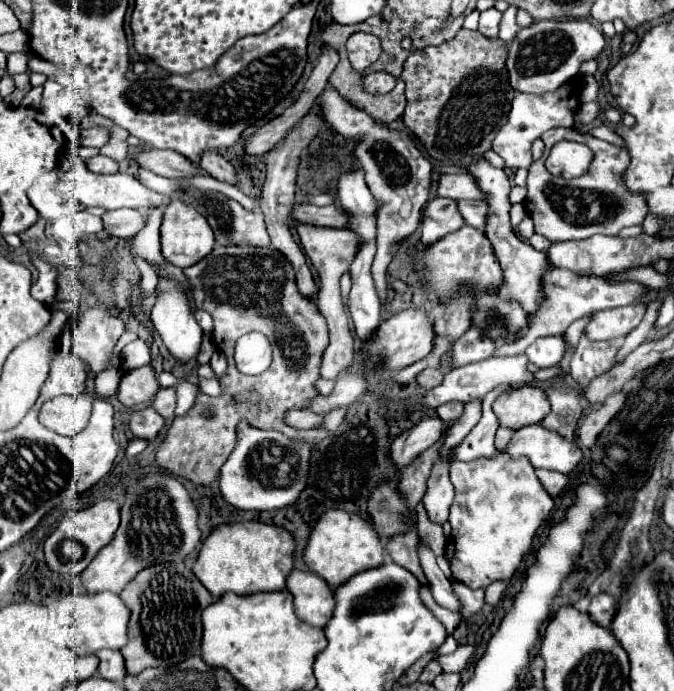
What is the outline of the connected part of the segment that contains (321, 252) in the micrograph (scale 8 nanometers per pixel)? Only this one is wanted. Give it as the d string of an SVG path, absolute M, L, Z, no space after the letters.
M297 224L295 232L299 236L299 242L301 242L305 256L311 260L313 268L317 270L317 276L319 276L317 306L319 306L319 312L325 316L327 328L329 328L329 346L321 358L321 370L319 372L321 372L321 378L335 380L355 360L355 338L353 338L351 328L349 328L349 316L347 316L345 306L341 302L339 280L347 272L347 268L351 266L353 256L357 254L357 246L361 240L357 238L357 234L353 234L345 228L325 228L325 226L313 226L313 224Z

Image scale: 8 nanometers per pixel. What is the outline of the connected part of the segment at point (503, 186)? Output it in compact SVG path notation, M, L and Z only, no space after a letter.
M479 158L479 160L473 160L465 166L467 174L475 178L477 182L477 188L483 192L483 200L487 202L489 206L489 218L485 222L485 236L489 238L489 242L493 244L493 252L505 272L505 286L501 290L501 296L503 298L515 298L523 304L525 312L529 316L535 314L537 310L537 304L541 300L541 284L539 284L539 278L547 266L547 258L543 252L535 250L531 244L525 244L523 240L519 240L515 234L513 234L513 228L509 224L509 192L511 190L508 176L503 169L495 168L491 166L485 158Z

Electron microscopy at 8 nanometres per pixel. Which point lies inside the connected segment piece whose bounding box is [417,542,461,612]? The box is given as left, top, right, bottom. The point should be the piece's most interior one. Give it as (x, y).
(440, 586)

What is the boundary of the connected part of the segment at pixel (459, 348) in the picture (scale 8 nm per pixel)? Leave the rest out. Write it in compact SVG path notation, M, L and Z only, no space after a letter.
M471 326L471 330L465 332L453 346L451 368L459 368L477 360L487 360L489 356L493 356L493 350L495 350L493 340L487 338L481 330Z

